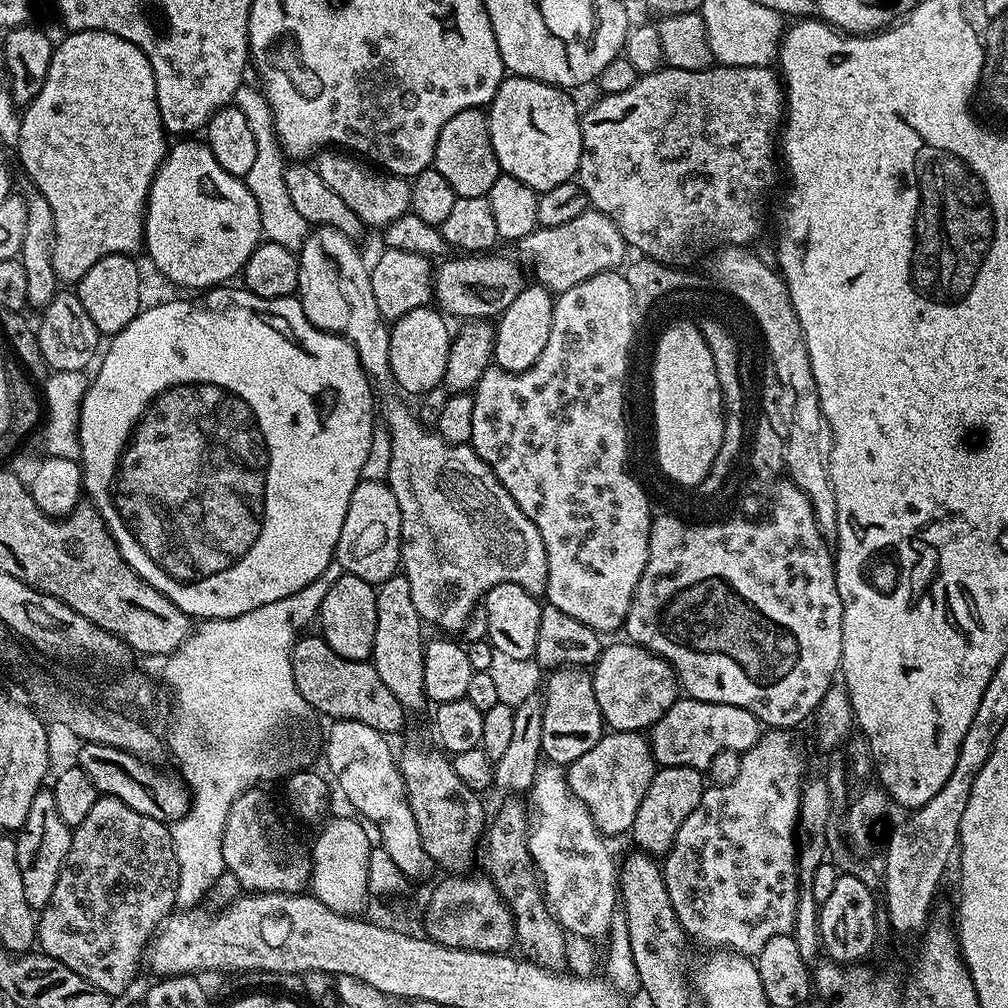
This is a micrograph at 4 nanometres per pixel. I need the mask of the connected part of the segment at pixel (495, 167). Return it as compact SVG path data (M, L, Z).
M467 108L462 110L462 114L454 114L454 118L442 126L442 134L438 134L438 146L434 150L432 163L438 174L450 182L450 190L454 190L457 197L487 196L490 186L494 186L496 179L502 175L490 142L487 111L484 108Z

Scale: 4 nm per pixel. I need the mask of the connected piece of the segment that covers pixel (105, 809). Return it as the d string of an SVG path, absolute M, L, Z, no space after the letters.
M101 795L90 814L74 829L58 886L54 886L50 902L39 913L36 925L39 951L62 962L62 966L70 966L74 974L86 978L86 982L98 986L108 996L119 998L135 982L148 945L176 908L177 890L178 862L174 858L171 827L163 820L146 818L146 814L130 810L118 798Z

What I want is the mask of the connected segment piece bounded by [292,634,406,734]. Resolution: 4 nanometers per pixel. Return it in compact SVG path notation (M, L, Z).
M301 635L292 646L292 669L298 694L306 698L313 713L321 712L333 721L357 720L374 730L391 734L404 724L404 707L390 694L390 689L378 678L378 670L368 660L347 660L342 654L334 654L324 637Z

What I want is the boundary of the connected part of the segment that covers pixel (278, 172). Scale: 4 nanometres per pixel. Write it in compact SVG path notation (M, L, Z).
M251 82L240 84L234 101L234 107L242 110L246 122L250 122L250 130L254 130L254 163L242 179L248 185L250 194L254 194L254 202L258 204L258 218L263 239L267 243L286 246L286 250L299 253L310 231L310 225L306 222L306 218L302 218L302 214L298 214L294 202L290 202L290 194L286 194L284 177L286 157L276 138L276 123L272 119L272 108L269 107L263 91L253 84Z

